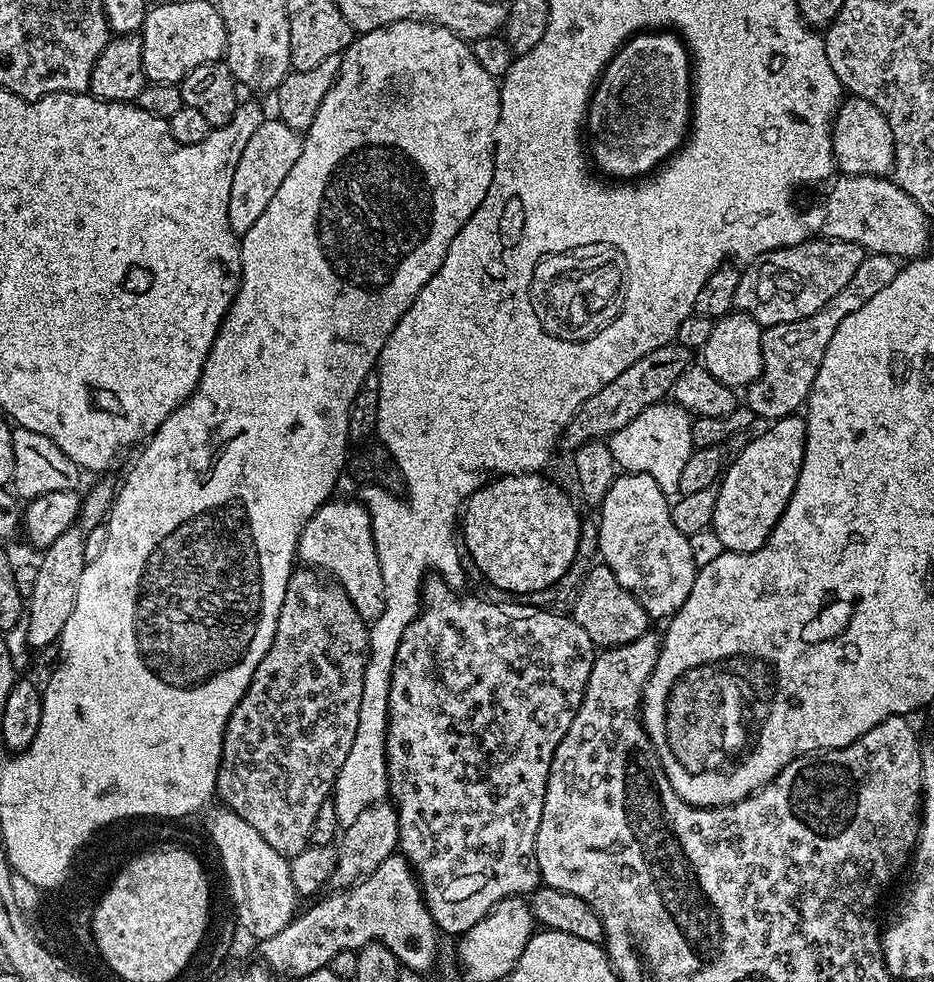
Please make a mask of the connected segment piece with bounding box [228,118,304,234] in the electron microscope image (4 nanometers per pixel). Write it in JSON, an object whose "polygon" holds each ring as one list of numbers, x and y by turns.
{"polygon":[[266,118,254,130,250,142,246,142,246,150,242,150,242,158,238,158,238,166,234,166,234,178,230,182,230,206,228,217,230,226,237,234,243,234,262,218,266,206,270,206,270,198,274,198,278,186,282,186,286,174,290,174,290,166,298,162,304,149,301,133,290,130,279,118]]}

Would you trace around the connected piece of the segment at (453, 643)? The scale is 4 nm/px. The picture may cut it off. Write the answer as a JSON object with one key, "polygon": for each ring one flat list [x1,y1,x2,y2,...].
{"polygon":[[433,575,425,583,422,589,420,613,416,615,414,622,410,622,410,626,406,626,406,634,402,634,400,645,398,646,398,654,394,658,394,670,392,671,392,681,390,682,390,698,388,699,388,737,386,738,386,758,388,759,386,788,390,793,391,803,398,814,399,851,404,859,411,864,412,871,416,873,416,879,420,881,420,891,424,894,424,901,428,904,428,909,434,918,437,929,443,935,445,932,446,935,453,936,453,938,463,936,465,932,470,931,478,922,482,922,482,918,486,918,488,911,498,902,502,902,511,896,523,897,525,894,531,894,541,887,542,881,538,870,538,858,536,857,536,839,538,838,538,822,542,822,542,806,546,798,550,766,554,762,554,754,558,750,558,742,562,742,562,738,566,738,566,730,570,730,570,722,574,722,574,714,578,710,578,706,582,706,586,682,590,682,590,670,594,659,594,645,590,634,586,634,586,630,582,630,582,626,578,626,578,622,572,619,571,615,564,614,564,616,559,616,556,612,532,612,529,616,515,616,514,613,507,612,506,609,499,608,498,605,491,604,488,600,479,600,476,596,460,595,464,594,450,587,440,576]]}

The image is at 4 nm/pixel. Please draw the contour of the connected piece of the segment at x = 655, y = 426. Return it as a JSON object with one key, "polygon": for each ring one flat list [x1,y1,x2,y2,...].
{"polygon":[[675,402,652,404,638,418,634,418,620,432,615,432,607,441,607,446,614,454,621,469,641,472,658,482,665,490,679,489,682,470,686,466,684,456,684,419,693,422,687,410]]}

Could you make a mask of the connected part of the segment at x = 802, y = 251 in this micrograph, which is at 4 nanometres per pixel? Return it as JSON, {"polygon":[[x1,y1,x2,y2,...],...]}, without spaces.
{"polygon":[[809,238,802,244,779,248,755,257,751,261,752,265,748,269,745,267,740,273,735,307,750,315,763,328,798,321,822,310,822,306,826,306,826,302,830,302,830,298,834,298,834,294,838,294,838,290,842,290,842,286,846,286,850,278,854,278,854,270,862,266,866,250,861,244,849,240,819,239]]}

